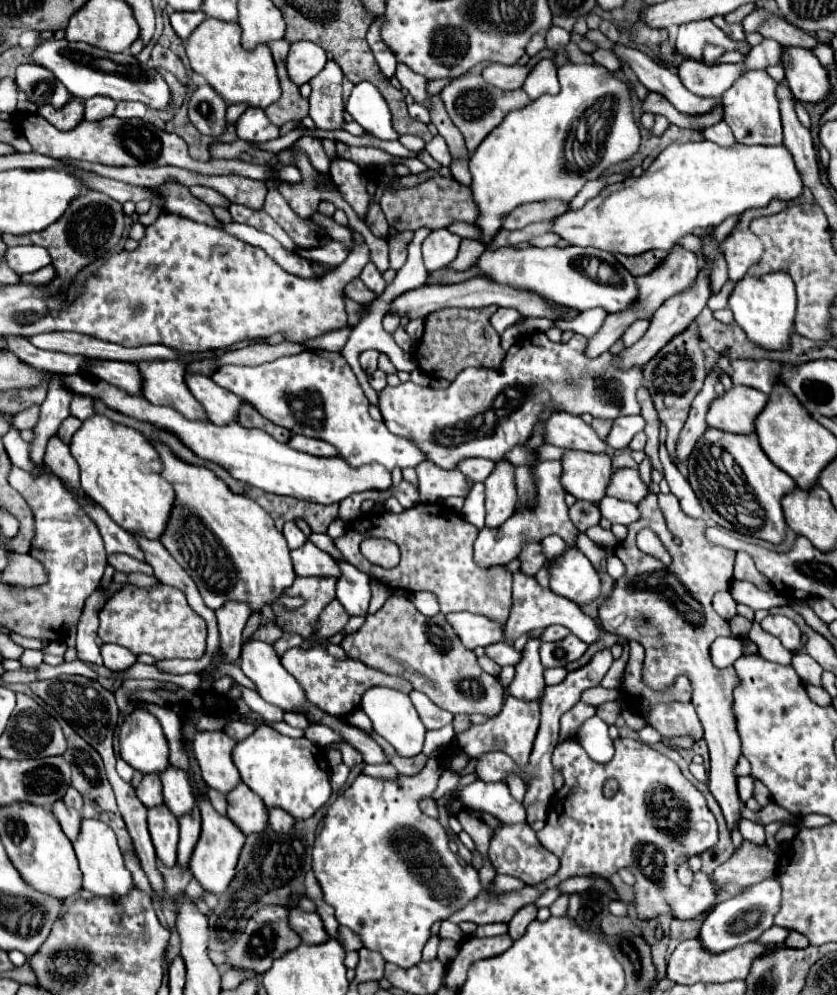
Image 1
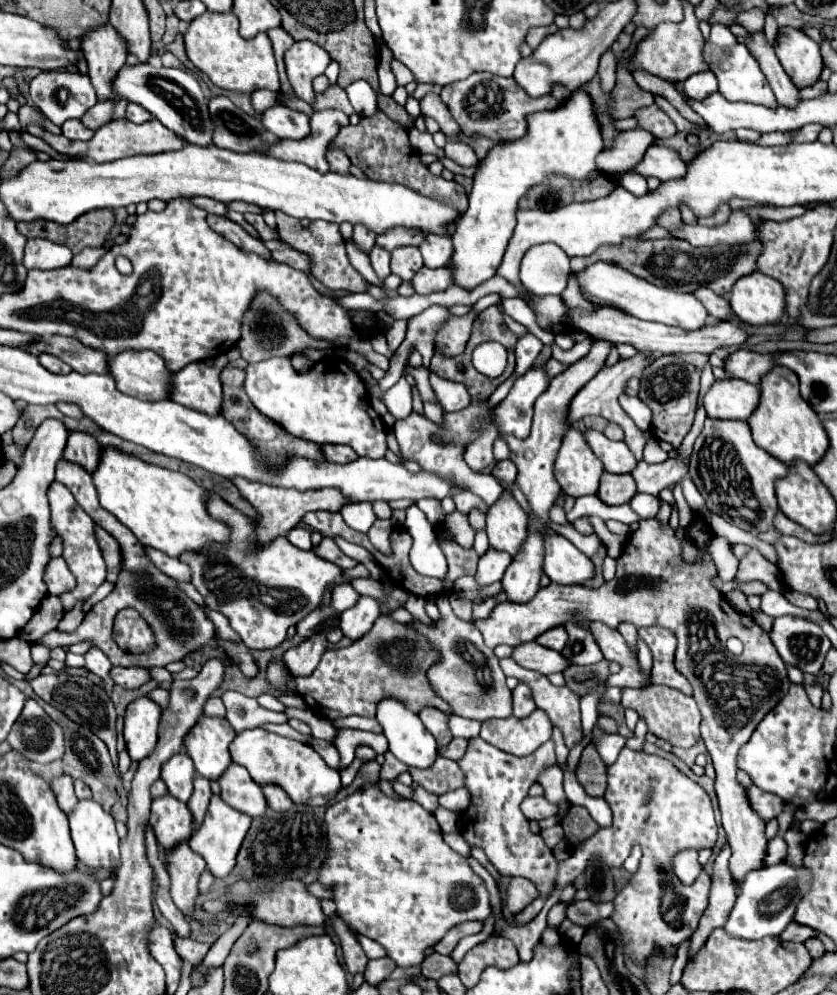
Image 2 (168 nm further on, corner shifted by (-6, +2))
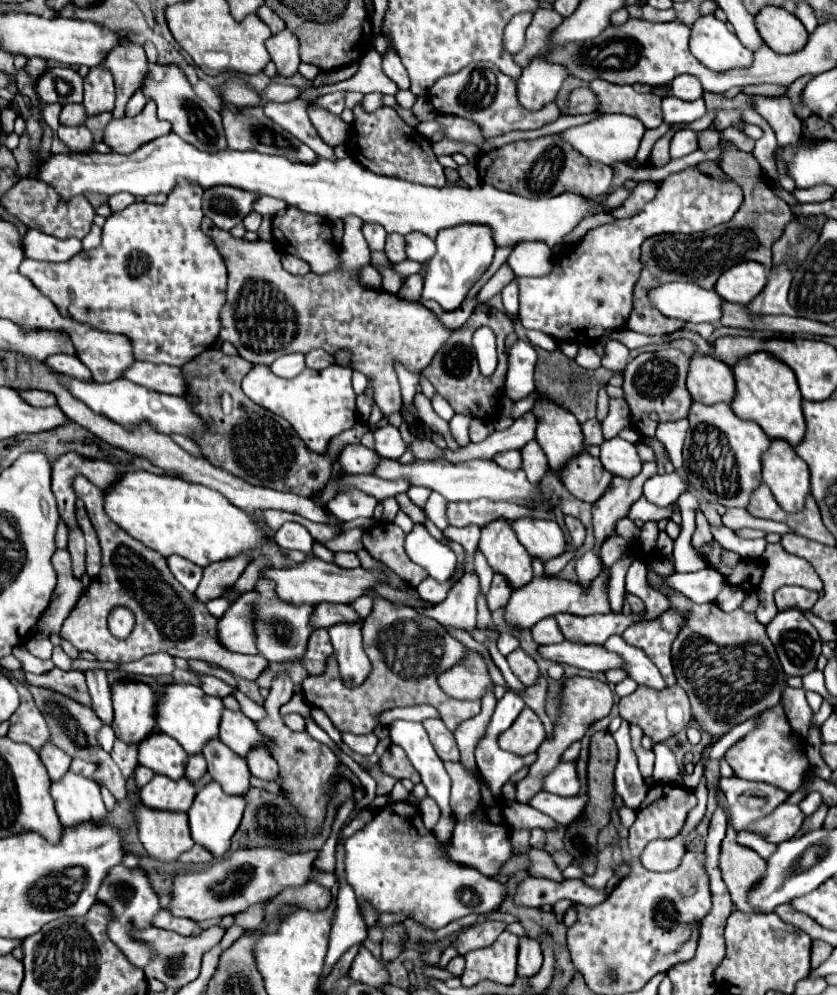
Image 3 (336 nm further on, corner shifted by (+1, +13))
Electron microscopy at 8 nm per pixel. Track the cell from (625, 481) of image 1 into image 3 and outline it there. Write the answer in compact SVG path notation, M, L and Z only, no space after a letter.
M587 450L581 452L577 460L569 460L565 472L557 472L557 476L575 498L591 504L601 498L613 480L613 474L605 472L599 458L591 456Z

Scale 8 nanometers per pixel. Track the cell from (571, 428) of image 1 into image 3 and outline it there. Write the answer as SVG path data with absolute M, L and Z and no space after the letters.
M615 436L601 444L601 464L613 476L631 480L631 478L639 476L643 460L639 458L635 444Z

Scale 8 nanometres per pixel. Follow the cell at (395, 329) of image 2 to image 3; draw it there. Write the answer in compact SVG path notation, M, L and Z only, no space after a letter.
M461 224L461 226L445 228L443 232L437 234L435 246L437 252L429 260L427 276L423 284L423 296L419 302L435 300L445 312L453 312L461 306L473 284L487 272L487 268L493 262L493 254L497 246L493 242L491 230L487 226L477 226L477 224Z

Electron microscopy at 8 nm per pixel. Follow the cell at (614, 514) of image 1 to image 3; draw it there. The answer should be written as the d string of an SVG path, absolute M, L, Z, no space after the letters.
M665 472L665 474L655 474L649 478L643 486L643 496L657 504L657 506L669 506L675 504L677 498L687 492L687 478L683 472Z

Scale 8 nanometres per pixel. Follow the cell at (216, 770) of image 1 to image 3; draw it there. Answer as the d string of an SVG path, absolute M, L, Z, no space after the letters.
M165 682L155 692L155 720L161 732L175 738L187 754L199 754L211 738L217 738L219 734L219 720L223 702L217 696L205 694L199 686L183 684L183 682Z

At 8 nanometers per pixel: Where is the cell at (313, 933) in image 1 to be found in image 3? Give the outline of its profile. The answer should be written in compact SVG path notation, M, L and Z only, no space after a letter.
M239 848L229 858L223 858L201 872L175 872L167 910L173 916L191 918L195 922L245 912L249 906L271 900L289 886L303 886L311 876L313 860L315 858L307 852L287 854L279 848Z

